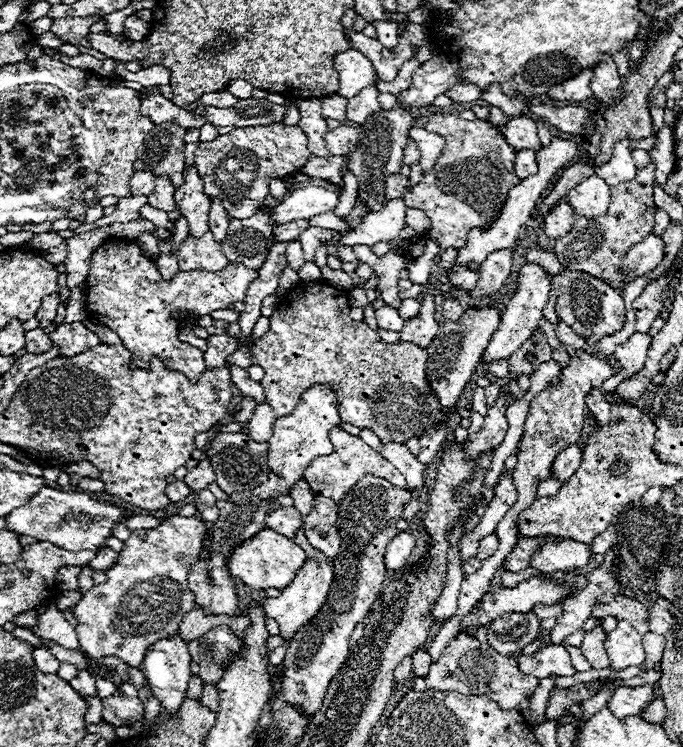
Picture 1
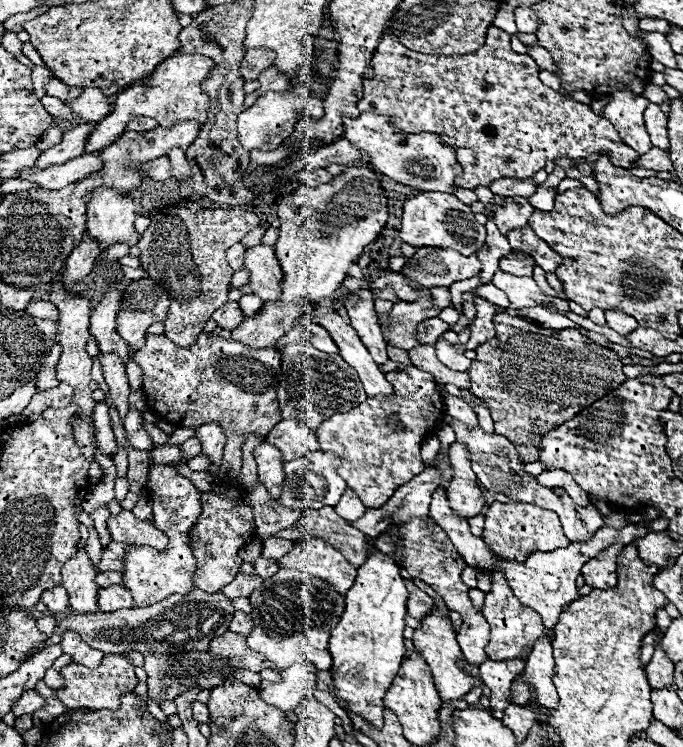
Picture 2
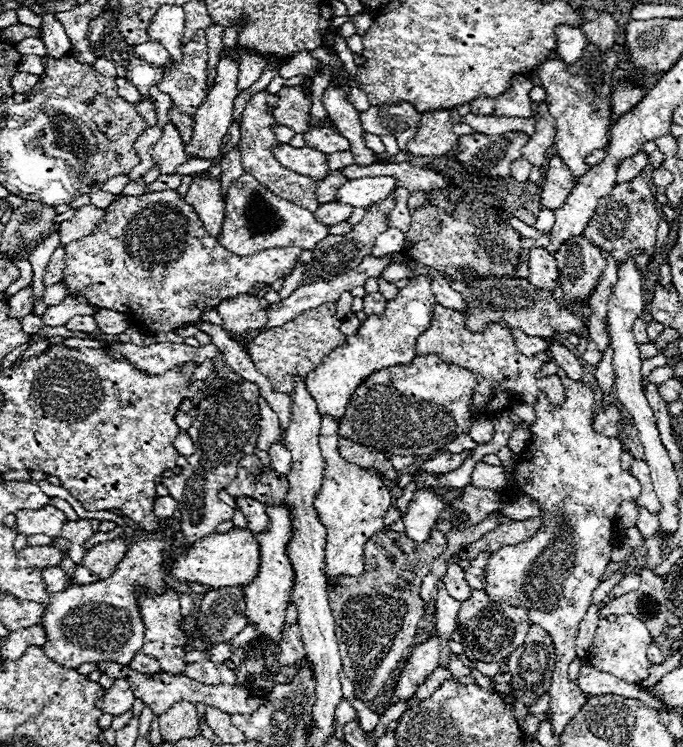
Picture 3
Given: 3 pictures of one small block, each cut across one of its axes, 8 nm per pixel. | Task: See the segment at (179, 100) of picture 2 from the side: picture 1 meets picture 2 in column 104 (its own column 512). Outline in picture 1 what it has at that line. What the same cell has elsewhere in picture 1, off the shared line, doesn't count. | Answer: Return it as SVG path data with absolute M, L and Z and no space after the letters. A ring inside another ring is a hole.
M508 116L508 122L502 126L502 136L506 136L508 144L516 150L526 150L526 148L536 148L536 152L542 148L536 122L528 116Z

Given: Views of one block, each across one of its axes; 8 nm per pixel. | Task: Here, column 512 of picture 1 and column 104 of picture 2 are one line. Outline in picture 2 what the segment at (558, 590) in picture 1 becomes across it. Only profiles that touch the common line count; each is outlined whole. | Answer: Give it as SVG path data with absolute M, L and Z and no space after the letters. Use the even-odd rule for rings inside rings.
M112 584L106 588L98 590L98 610L100 612L116 612L120 608L132 608L132 596L130 592L120 586L120 584Z

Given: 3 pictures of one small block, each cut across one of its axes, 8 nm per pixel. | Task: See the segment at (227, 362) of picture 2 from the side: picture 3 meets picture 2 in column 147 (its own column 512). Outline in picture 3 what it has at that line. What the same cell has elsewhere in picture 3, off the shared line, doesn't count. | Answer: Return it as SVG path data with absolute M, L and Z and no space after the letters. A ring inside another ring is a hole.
M436 304L428 330L418 336L416 352L418 354L436 354L444 364L462 366L466 370L472 370L478 376L478 388L474 392L474 404L472 404L472 412L476 416L482 416L482 414L494 416L498 412L510 410L510 406L514 404L518 394L520 394L522 404L534 406L536 392L540 388L548 394L550 402L562 404L564 386L556 374L550 378L544 378L544 380L536 380L536 372L540 370L540 366L544 362L548 362L548 356L544 352L534 358L526 358L524 354L518 352L510 330L506 330L502 326L486 326L484 332L474 334L464 328L462 320L464 320L464 314Z

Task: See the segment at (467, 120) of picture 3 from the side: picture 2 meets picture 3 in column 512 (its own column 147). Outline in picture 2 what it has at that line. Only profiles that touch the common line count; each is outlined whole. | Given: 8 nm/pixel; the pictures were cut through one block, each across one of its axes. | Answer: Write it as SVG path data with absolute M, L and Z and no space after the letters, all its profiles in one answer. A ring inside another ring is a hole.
M140 116L140 118L136 118L136 120L132 120L132 122L128 122L128 130L136 130L136 132L148 132L148 130L152 130L152 128L156 128L158 126L158 122L156 120L152 120L152 118L144 118L144 116Z

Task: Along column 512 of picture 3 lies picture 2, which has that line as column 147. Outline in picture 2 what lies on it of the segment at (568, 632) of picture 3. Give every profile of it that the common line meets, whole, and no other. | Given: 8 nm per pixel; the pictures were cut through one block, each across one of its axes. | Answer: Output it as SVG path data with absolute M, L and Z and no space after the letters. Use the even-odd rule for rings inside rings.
M166 464L150 466L148 492L154 508L154 526L168 536L168 548L154 550L136 544L126 548L122 586L132 592L134 606L156 604L170 594L188 594L194 588L192 576L196 570L196 560L192 560L188 540L190 540L190 530L202 512L200 508L202 492L196 490L196 486L188 478L184 478L176 468L170 468Z

